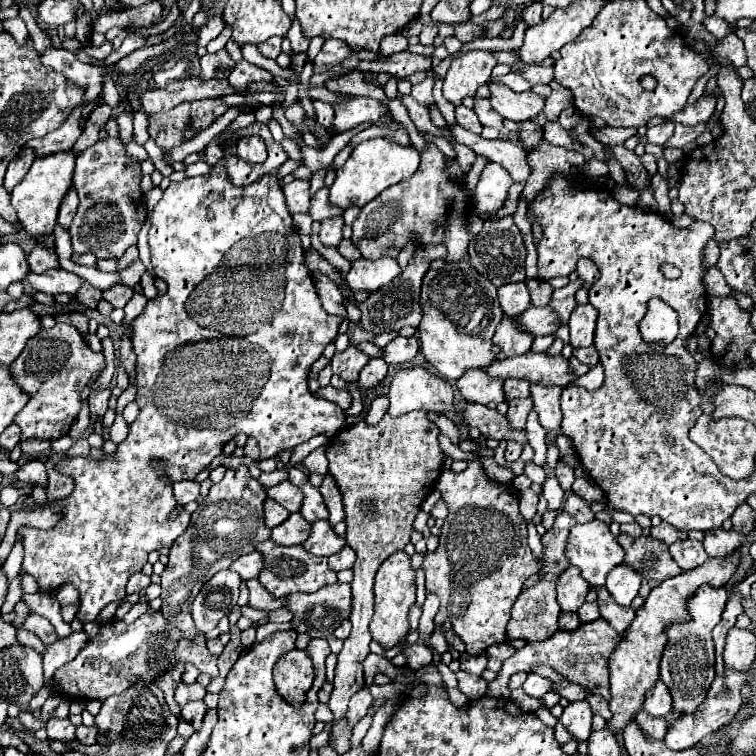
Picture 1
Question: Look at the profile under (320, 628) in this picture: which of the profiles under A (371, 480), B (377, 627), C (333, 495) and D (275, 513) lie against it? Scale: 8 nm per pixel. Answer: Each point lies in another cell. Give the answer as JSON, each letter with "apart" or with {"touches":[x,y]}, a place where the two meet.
{"A":{"touches":[351,600]},"B":"apart","C":"apart","D":"apart"}

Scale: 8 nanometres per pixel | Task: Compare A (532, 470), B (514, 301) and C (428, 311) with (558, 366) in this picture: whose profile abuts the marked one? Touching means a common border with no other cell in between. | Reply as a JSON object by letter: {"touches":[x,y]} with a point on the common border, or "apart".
{"A":"apart","B":"apart","C":{"touches":[490,363]}}

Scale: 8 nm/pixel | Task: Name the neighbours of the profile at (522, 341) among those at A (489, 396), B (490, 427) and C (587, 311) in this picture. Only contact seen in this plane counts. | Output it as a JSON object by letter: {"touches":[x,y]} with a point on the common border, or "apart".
{"A":"apart","B":"apart","C":"apart"}

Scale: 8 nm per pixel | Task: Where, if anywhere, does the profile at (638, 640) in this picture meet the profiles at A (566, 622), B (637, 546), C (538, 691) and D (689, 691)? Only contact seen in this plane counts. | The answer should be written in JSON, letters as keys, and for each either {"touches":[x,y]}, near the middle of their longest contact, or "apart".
{"A":"apart","B":{"touches":[663,581]},"C":"apart","D":{"touches":[683,623]}}

